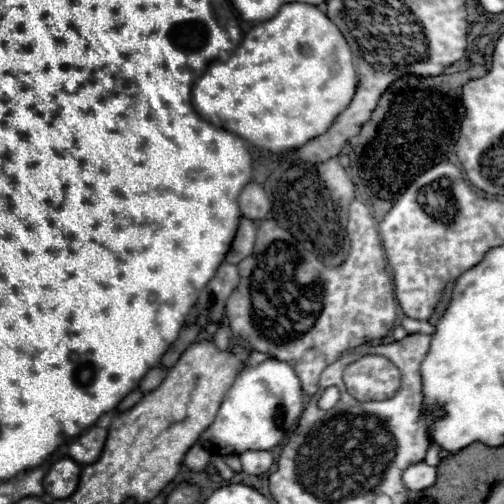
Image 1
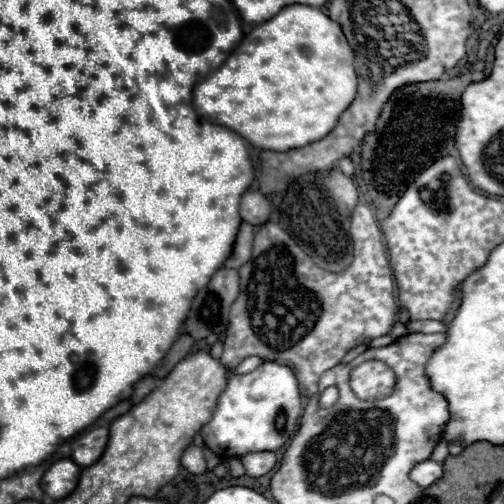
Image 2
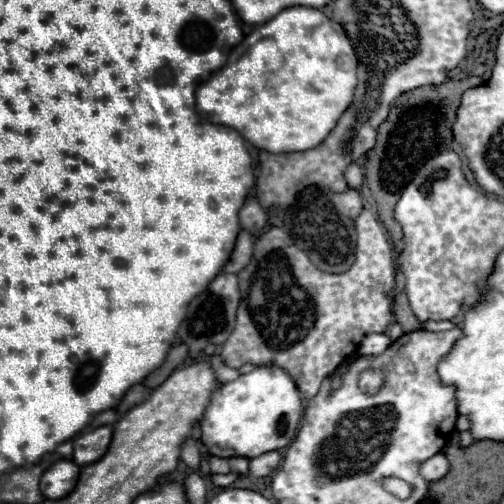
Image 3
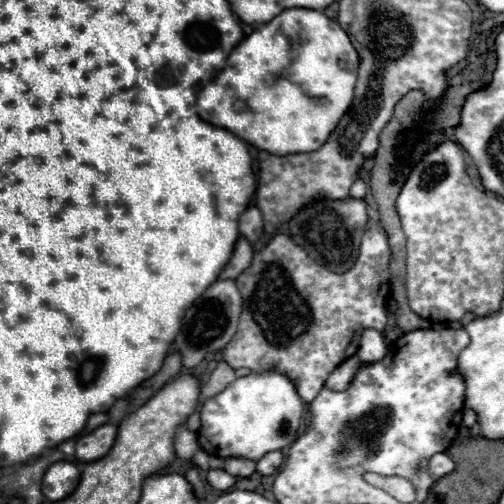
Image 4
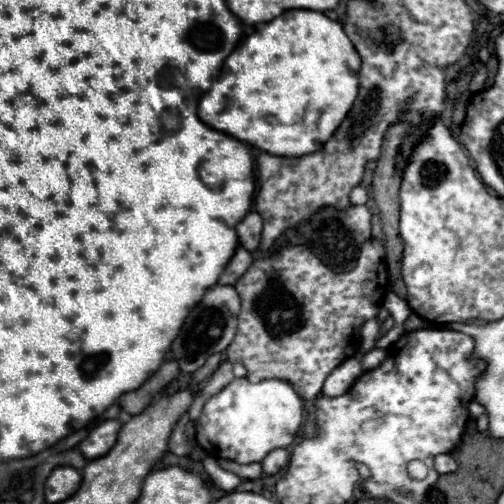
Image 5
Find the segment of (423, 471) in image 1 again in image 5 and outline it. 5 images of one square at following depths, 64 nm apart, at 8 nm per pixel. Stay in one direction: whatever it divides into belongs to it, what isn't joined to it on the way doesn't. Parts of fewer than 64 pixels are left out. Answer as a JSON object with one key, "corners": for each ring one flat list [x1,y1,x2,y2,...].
{"corners":[[438,454,434,458,434,468,438,474,448,474,448,472,454,472,458,468,458,464,450,454]]}

